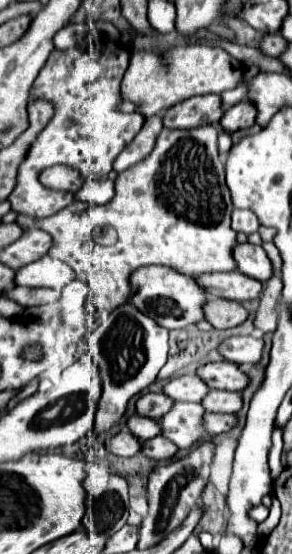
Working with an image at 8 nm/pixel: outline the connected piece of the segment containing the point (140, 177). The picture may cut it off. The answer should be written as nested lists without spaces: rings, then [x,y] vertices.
[[[198,127],[198,129],[162,129],[154,151],[140,161],[138,165],[122,171],[116,179],[116,195],[106,205],[88,205],[74,203],[62,213],[52,217],[36,219],[18,215],[16,223],[22,229],[42,229],[52,237],[50,257],[68,263],[78,279],[86,281],[90,287],[92,305],[110,305],[110,311],[126,303],[132,295],[130,275],[146,265],[170,265],[186,275],[204,275],[204,273],[222,273],[234,271],[234,247],[236,231],[230,227],[232,201],[230,191],[224,181],[224,163],[218,157],[216,127]]]

